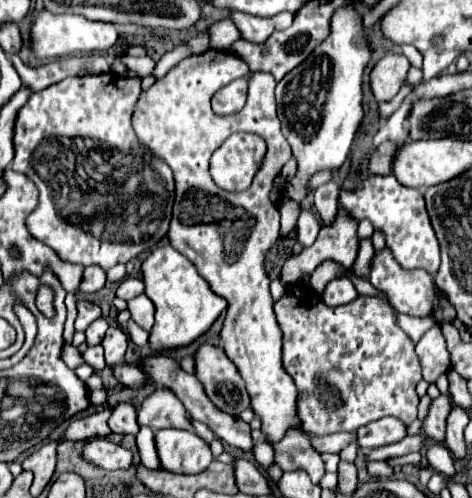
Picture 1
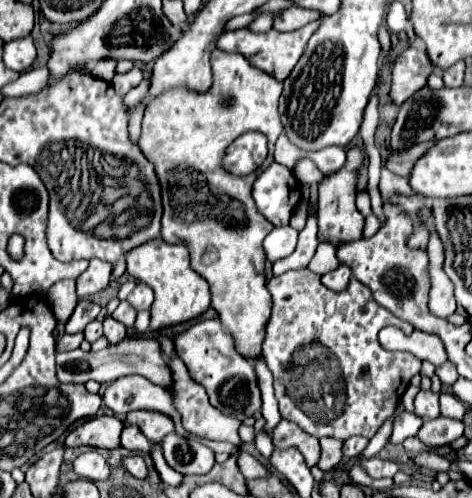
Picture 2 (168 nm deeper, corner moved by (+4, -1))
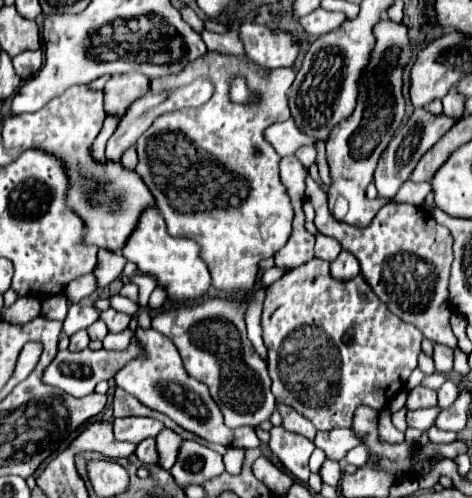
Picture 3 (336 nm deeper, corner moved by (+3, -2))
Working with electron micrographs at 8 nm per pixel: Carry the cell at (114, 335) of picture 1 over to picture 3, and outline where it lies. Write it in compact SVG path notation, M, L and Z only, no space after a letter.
M115 309L101 311L101 317L99 317L99 319L107 325L107 329L109 329L111 333L121 333L121 331L125 331L127 325L129 325L129 321L131 321L129 315L119 313L119 311L115 311Z

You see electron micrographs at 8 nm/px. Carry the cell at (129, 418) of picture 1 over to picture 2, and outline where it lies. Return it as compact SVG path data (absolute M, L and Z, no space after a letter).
M124 428L122 446L132 452L150 452L150 440L140 432L140 428Z

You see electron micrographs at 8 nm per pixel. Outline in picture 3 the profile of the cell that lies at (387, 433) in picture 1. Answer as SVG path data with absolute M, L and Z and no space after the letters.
M439 407L407 411L407 425L409 427L415 427L415 429L421 429L421 431L427 431L435 423L437 413L439 413Z

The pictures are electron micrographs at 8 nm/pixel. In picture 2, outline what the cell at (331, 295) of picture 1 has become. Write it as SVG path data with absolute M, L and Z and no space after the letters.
M340 264L336 270L322 276L322 284L340 292L340 290L346 290L346 286L350 282L350 276L352 276L352 270L346 264Z

